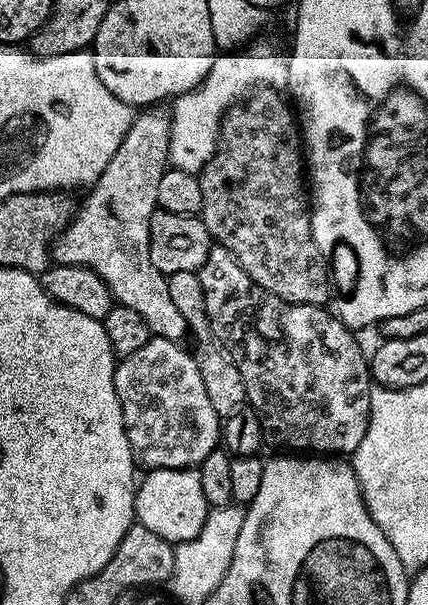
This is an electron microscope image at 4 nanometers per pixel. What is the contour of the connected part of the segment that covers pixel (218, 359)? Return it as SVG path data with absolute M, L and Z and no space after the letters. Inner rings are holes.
M176 271L167 276L166 282L168 295L172 295L172 303L176 303L180 315L184 315L192 341L194 337L192 356L198 364L200 379L204 379L204 391L208 391L208 400L212 403L212 407L216 407L219 418L224 419L228 415L236 415L236 411L247 408L248 405L244 379L240 379L240 367L236 367L232 355L222 346L220 339L216 339L208 323L208 315L204 311L204 287L200 287L197 273Z

